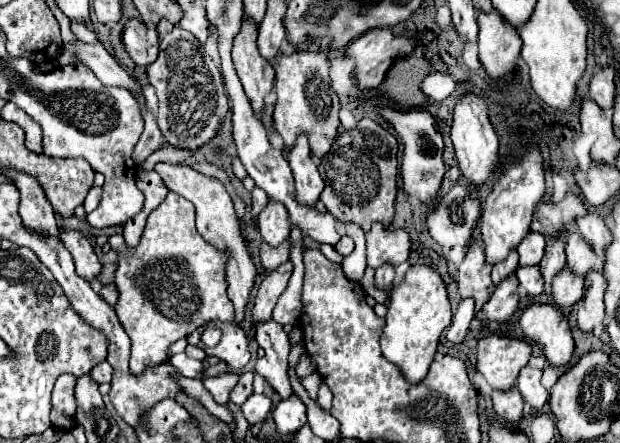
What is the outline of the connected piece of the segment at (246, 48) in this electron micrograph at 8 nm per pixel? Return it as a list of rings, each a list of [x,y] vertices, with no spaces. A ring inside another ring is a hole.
[[[242,18],[242,30],[234,38],[232,48],[232,60],[234,68],[240,76],[240,82],[244,86],[244,92],[252,104],[254,114],[262,114],[264,110],[264,98],[272,90],[274,82],[274,68],[268,60],[264,60],[256,46],[256,26]]]

